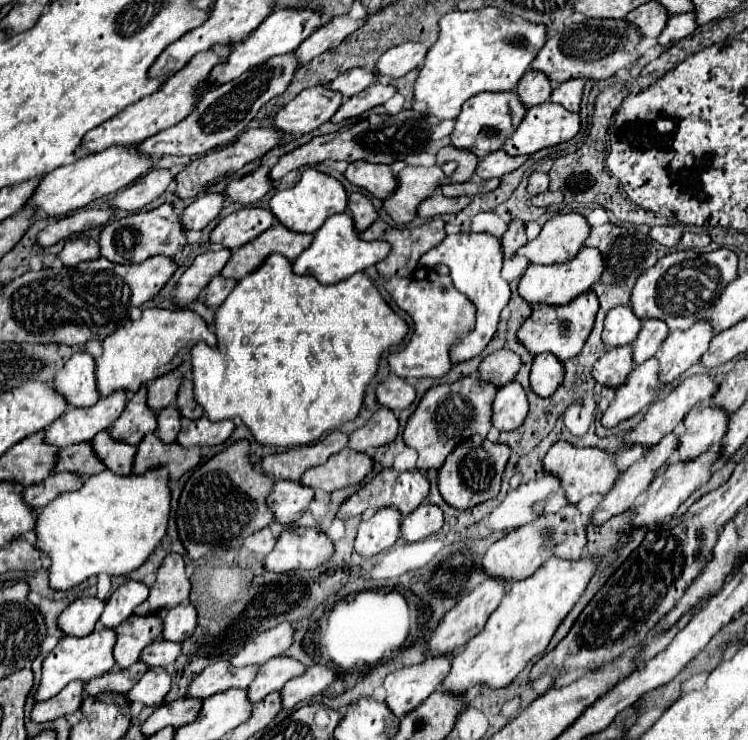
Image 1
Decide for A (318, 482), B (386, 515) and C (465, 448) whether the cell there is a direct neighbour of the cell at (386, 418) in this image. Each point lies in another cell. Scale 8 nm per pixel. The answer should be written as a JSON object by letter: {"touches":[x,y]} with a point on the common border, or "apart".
{"A":{"touches":[357,450]},"B":"apart","C":"apart"}

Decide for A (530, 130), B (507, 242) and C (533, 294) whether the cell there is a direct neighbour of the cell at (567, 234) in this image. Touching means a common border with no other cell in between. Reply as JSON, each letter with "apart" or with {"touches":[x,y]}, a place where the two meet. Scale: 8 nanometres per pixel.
{"A":"apart","B":{"touches":[520,247]},"C":{"touches":[559,262]}}

